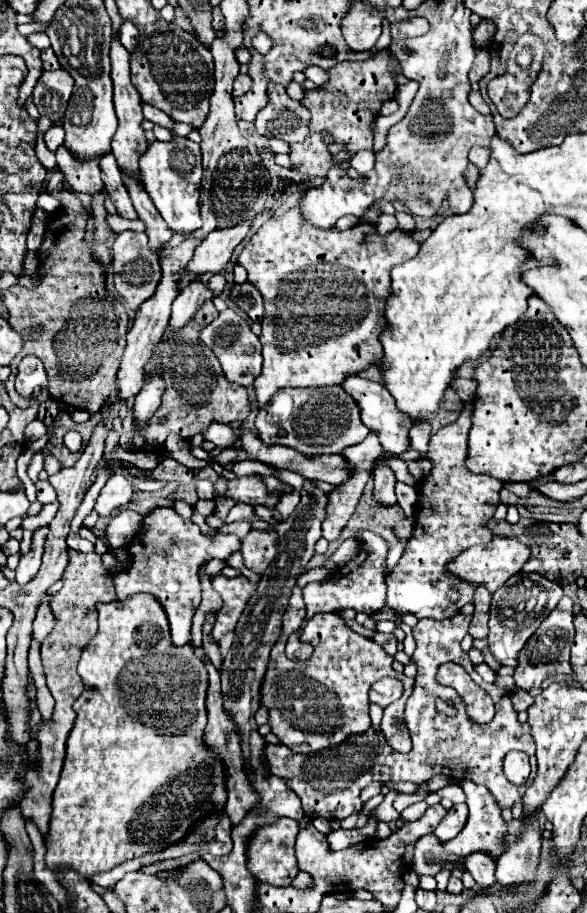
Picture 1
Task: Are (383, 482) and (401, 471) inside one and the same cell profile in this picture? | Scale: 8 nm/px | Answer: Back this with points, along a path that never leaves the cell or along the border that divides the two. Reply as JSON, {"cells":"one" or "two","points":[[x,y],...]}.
{"cells":"two","points":[[376,463],[384,463],[388,467],[390,467],[390,469],[392,469],[392,471],[394,472],[397,481]]}

